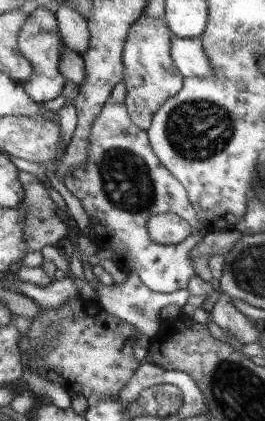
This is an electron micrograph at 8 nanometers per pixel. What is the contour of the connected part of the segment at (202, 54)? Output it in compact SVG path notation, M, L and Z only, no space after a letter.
M173 35L170 43L173 64L184 77L213 76L213 67L200 39L182 39Z

